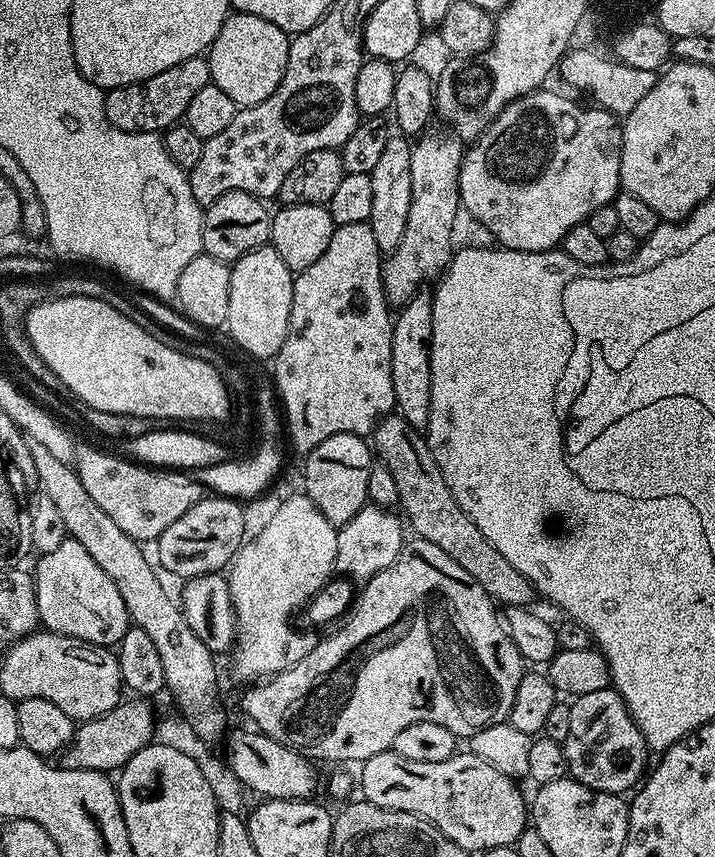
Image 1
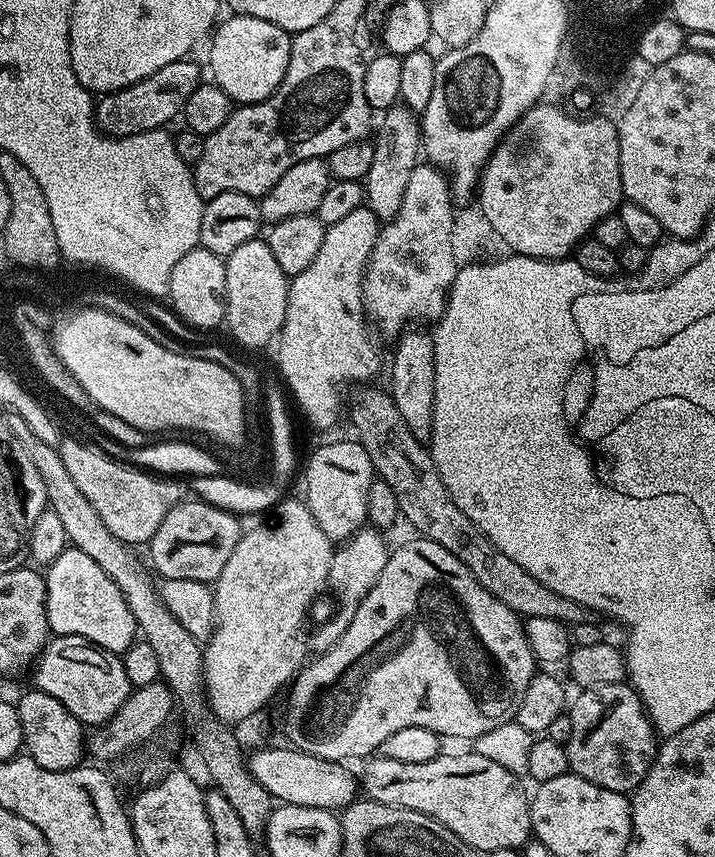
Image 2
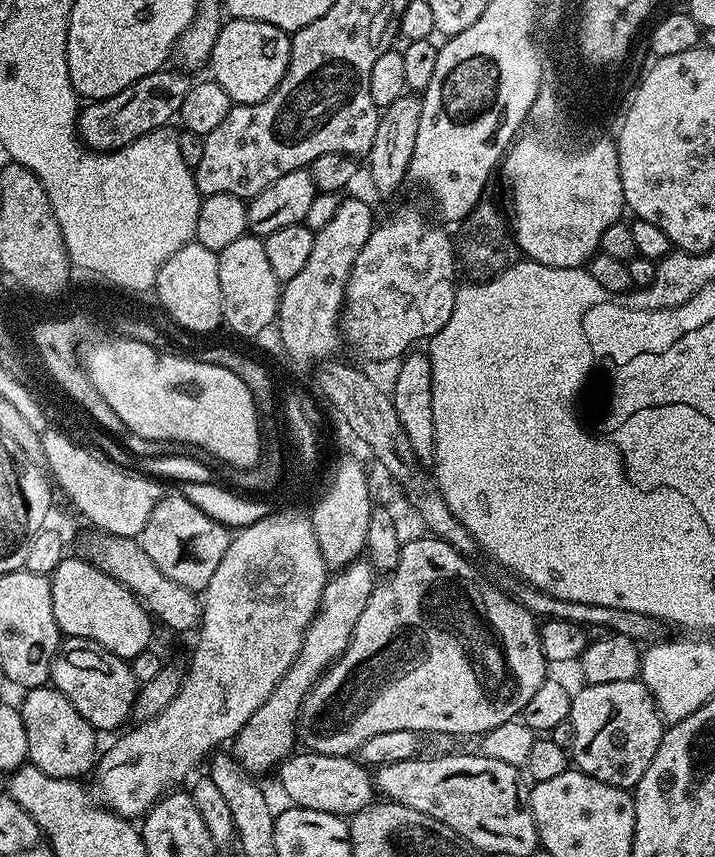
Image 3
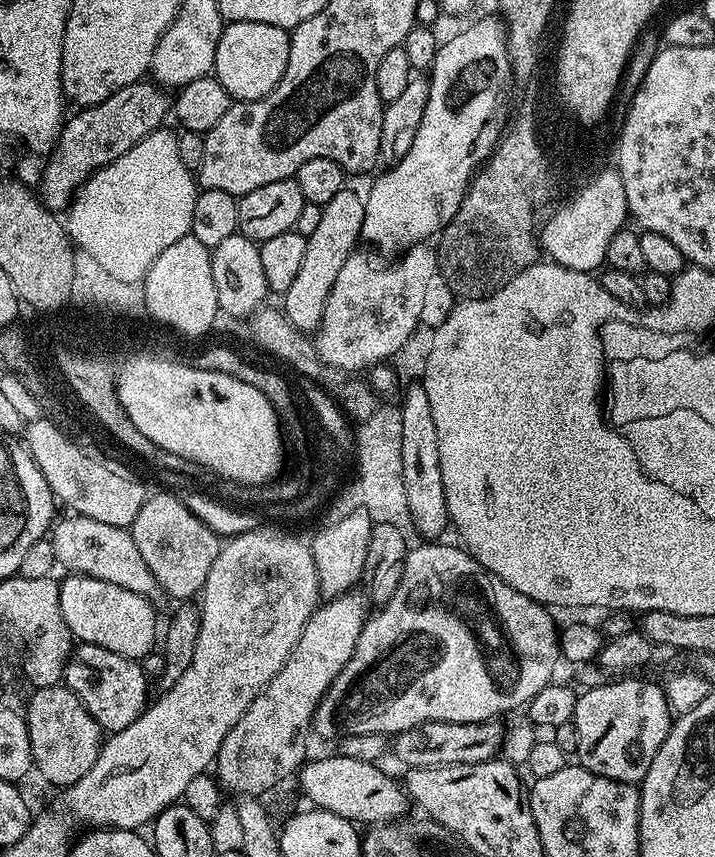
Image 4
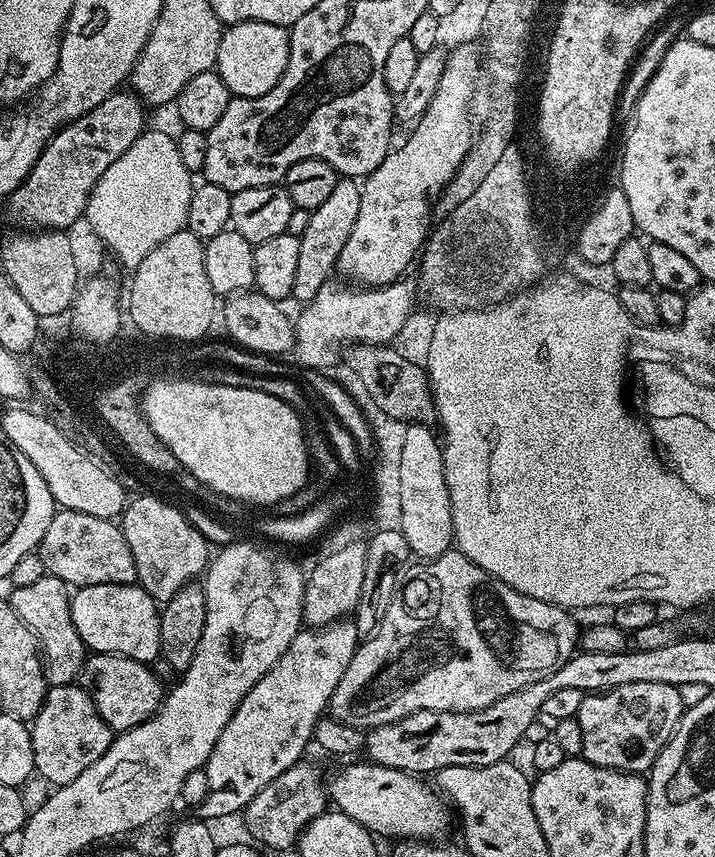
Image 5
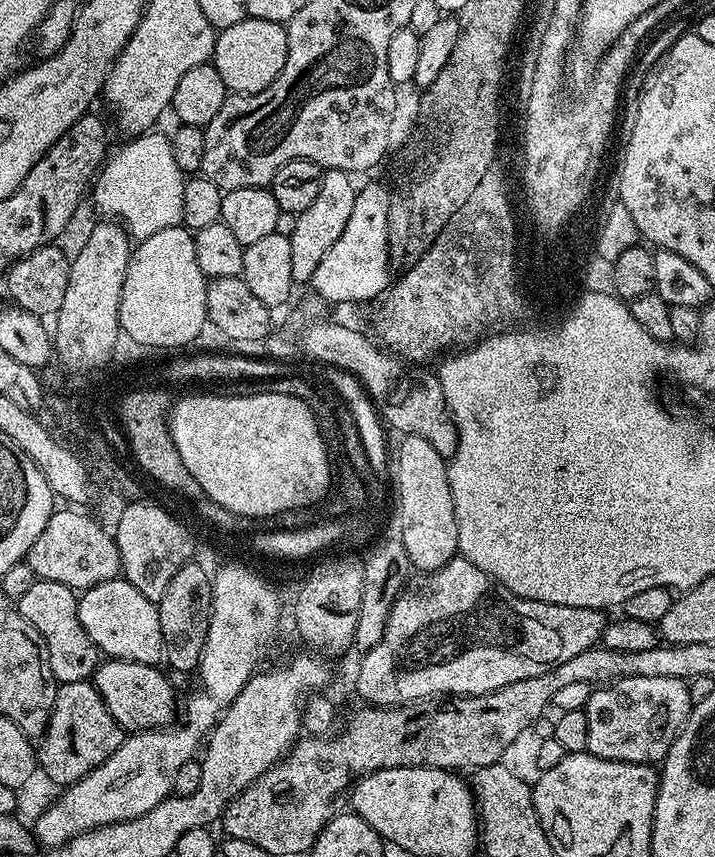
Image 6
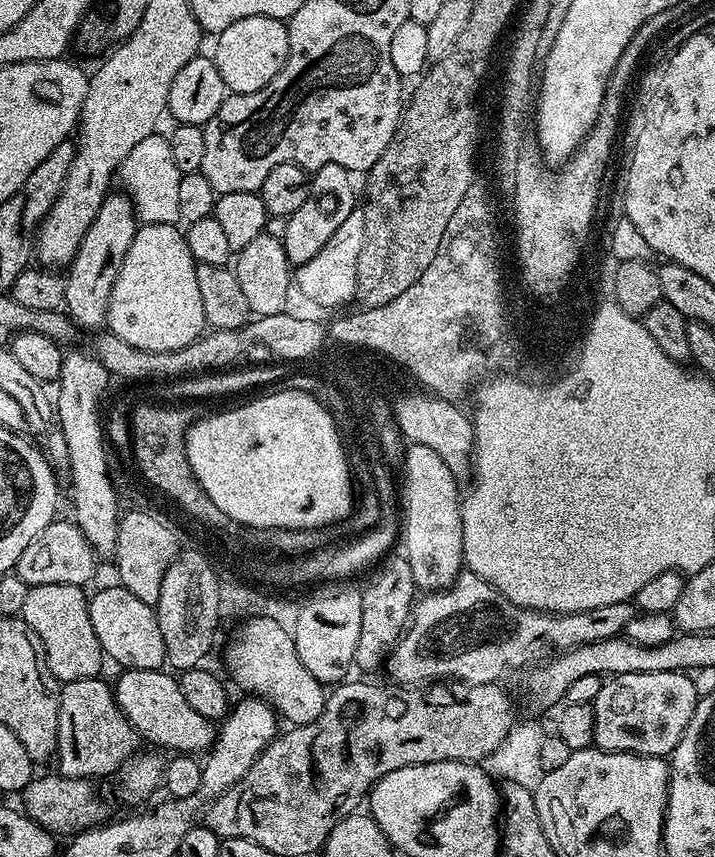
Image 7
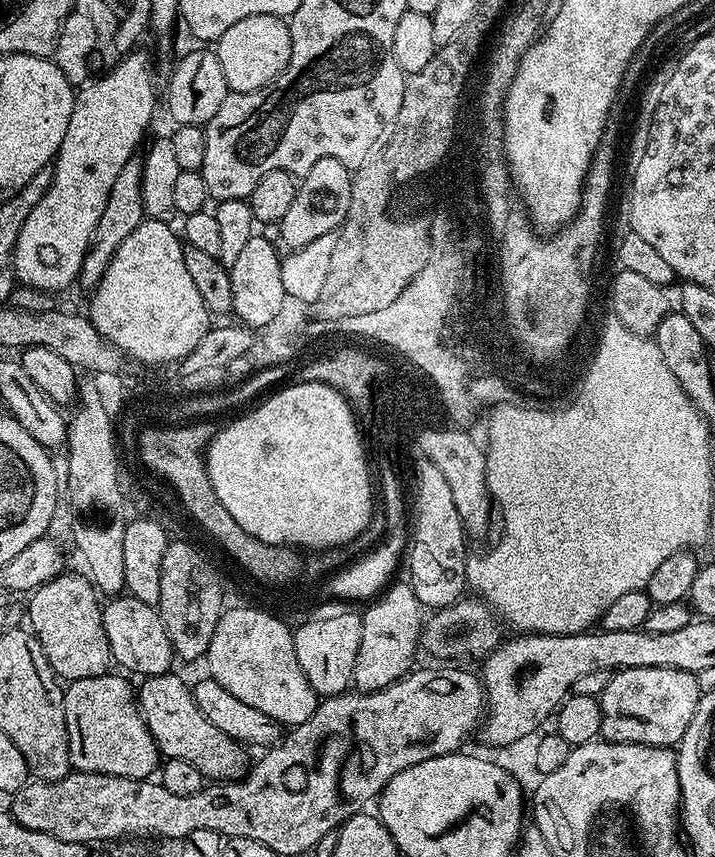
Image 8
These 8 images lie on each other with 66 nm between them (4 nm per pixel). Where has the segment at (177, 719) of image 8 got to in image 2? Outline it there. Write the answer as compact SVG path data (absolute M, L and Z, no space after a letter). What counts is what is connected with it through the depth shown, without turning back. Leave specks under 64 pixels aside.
M53 635L34 665L35 672L35 687L50 694L50 698L58 698L85 726L99 726L111 720L118 706L134 691L127 680L123 659L117 653L105 652L77 636Z

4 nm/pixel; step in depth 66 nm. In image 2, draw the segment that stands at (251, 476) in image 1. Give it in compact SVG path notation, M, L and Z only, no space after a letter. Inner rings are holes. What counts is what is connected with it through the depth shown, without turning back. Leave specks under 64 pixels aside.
M265 373L262 381L264 416L265 419L266 416L268 418L268 420L266 419L266 426L270 437L270 463L268 466L268 470L272 472L270 481L266 480L263 484L250 484L248 482L251 481L225 474L223 476L196 476L190 482L190 488L192 484L195 491L193 493L199 499L239 516L273 509L283 499L284 493L282 492L289 488L292 478L295 474L297 477L300 470L300 461L298 462L294 442L294 426L288 410L290 400L287 389L279 375L275 373L268 375ZM272 485L278 486L279 489L272 487Z

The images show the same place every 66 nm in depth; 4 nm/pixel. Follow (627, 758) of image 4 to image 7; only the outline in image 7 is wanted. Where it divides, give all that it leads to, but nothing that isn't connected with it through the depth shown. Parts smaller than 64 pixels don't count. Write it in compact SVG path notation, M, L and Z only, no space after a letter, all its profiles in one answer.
M687 671L635 672L605 679L598 690L598 698L592 701L594 714L595 747L604 752L633 752L639 756L671 757L678 746L686 726L696 709L696 680Z

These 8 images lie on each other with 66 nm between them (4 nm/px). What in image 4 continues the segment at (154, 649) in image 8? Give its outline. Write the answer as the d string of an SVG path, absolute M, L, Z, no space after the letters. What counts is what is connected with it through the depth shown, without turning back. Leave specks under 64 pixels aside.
M68 574L60 580L60 601L62 618L66 618L66 626L70 626L73 637L81 644L102 646L137 662L157 647L156 612L152 609L155 607L142 594L101 578Z

